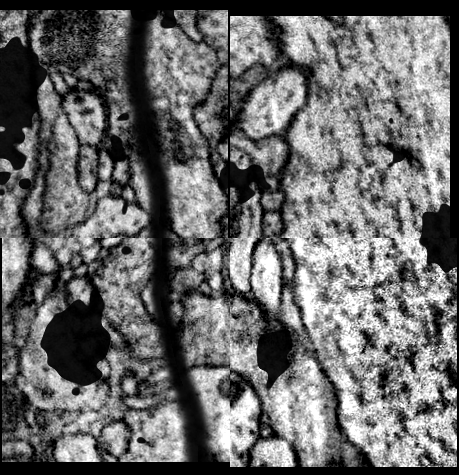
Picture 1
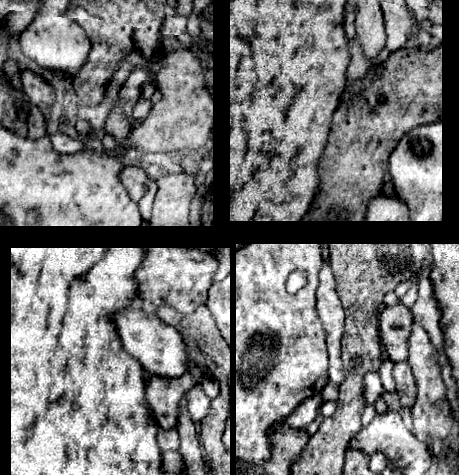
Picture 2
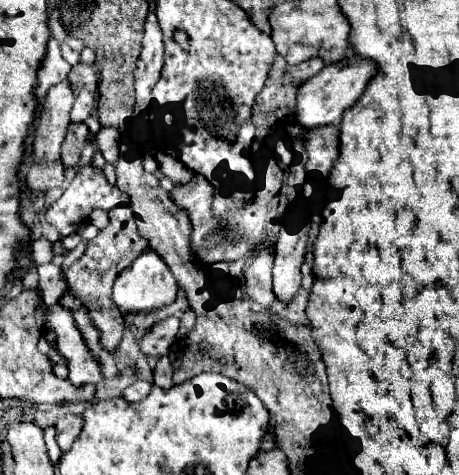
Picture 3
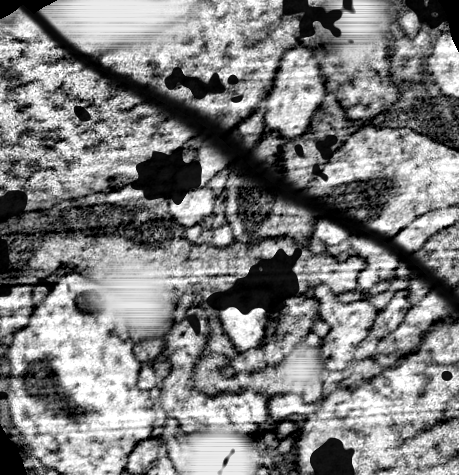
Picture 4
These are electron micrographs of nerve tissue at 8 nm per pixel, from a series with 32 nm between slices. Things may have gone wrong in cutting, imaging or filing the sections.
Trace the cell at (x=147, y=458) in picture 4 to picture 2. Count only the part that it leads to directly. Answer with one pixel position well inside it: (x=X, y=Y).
(x=136, y=180)

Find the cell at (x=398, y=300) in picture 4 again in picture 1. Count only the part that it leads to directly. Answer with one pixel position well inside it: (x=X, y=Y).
(x=88, y=163)

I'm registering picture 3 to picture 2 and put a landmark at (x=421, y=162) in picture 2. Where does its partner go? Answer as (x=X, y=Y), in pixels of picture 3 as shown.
(x=236, y=417)

